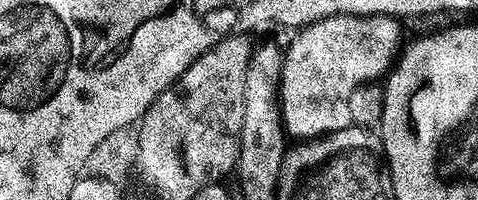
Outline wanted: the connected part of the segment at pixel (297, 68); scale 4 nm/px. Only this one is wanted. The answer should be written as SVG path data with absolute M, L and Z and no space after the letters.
M328 16L300 29L289 48L287 44L284 49L281 62L279 109L284 131L290 137L298 136L309 142L350 127L352 118L348 102L351 92L360 84L384 77L402 47L401 28L397 24L400 23L391 16Z

